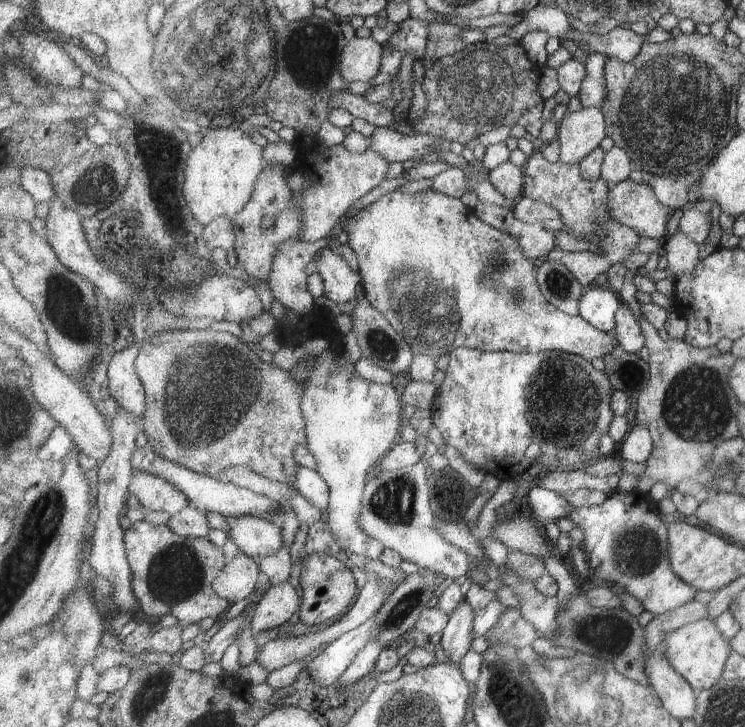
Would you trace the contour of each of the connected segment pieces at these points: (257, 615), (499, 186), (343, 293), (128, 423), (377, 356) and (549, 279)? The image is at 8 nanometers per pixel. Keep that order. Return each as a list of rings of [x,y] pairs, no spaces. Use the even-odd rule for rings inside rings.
[[[289,582],[272,585],[256,606],[250,626],[256,634],[279,628],[296,615],[300,606],[301,596]]]
[[[504,162],[501,166],[488,171],[486,181],[491,181],[501,198],[515,200],[524,195],[524,170],[513,162]]]
[[[334,246],[326,247],[317,257],[318,273],[323,277],[325,295],[337,304],[345,304],[357,298],[357,286],[362,278],[347,262],[334,252]]]
[[[121,408],[113,418],[110,425],[112,432],[112,448],[106,462],[99,463],[99,504],[98,520],[95,523],[94,534],[90,539],[91,552],[89,552],[88,563],[90,567],[99,575],[107,578],[113,586],[112,598],[120,612],[136,612],[141,609],[141,605],[135,590],[133,590],[133,574],[125,544],[126,530],[121,528],[121,517],[126,512],[127,500],[131,496],[130,484],[135,472],[132,464],[133,455],[137,449],[137,436],[141,432],[139,420],[132,412]]]
[[[366,296],[357,301],[351,314],[362,358],[366,357],[372,360],[376,365],[389,370],[393,375],[409,372],[415,355],[410,343],[403,338],[400,332],[393,328],[387,317],[374,307]]]
[[[545,262],[537,275],[541,291],[550,304],[569,316],[580,315],[580,303],[587,289],[565,264]]]

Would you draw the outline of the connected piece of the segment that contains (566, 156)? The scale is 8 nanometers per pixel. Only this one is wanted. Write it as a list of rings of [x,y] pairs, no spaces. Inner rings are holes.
[[[583,107],[577,112],[566,113],[557,129],[557,139],[561,144],[560,162],[580,165],[591,152],[602,146],[607,137],[608,121],[601,107]]]

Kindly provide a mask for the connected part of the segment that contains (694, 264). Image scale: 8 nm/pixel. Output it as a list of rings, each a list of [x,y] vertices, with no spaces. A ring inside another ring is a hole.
[[[678,230],[667,237],[664,244],[668,269],[672,278],[679,278],[686,273],[695,273],[701,261],[701,250],[695,241]]]

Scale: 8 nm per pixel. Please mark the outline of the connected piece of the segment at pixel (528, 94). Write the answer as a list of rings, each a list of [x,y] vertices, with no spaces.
[[[491,42],[466,45],[458,53],[443,57],[425,68],[422,87],[428,94],[428,111],[425,112],[425,118],[410,125],[416,133],[433,134],[447,143],[459,141],[463,146],[471,146],[478,142],[478,137],[501,124],[509,127],[516,124],[522,125],[534,139],[539,139],[541,126],[545,124],[543,121],[544,99],[539,93],[542,70],[543,68],[528,58],[521,42],[502,47],[495,47]]]

